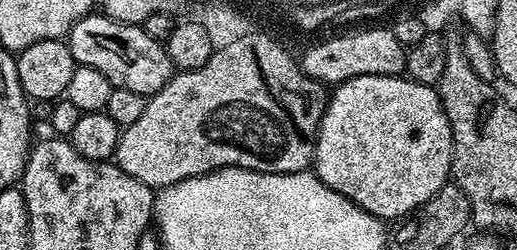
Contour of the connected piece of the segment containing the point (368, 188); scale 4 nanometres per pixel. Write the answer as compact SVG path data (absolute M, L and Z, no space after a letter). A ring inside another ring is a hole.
M362 75L345 80L332 91L335 92L326 100L323 120L319 122L319 135L315 138L313 160L313 173L325 186L349 197L349 201L353 201L371 215L376 215L378 219L399 221L410 215L412 211L416 211L421 205L425 205L425 201L433 198L447 184L451 175L451 122L447 120L443 102L439 100L439 92L434 86L421 84L403 75Z

